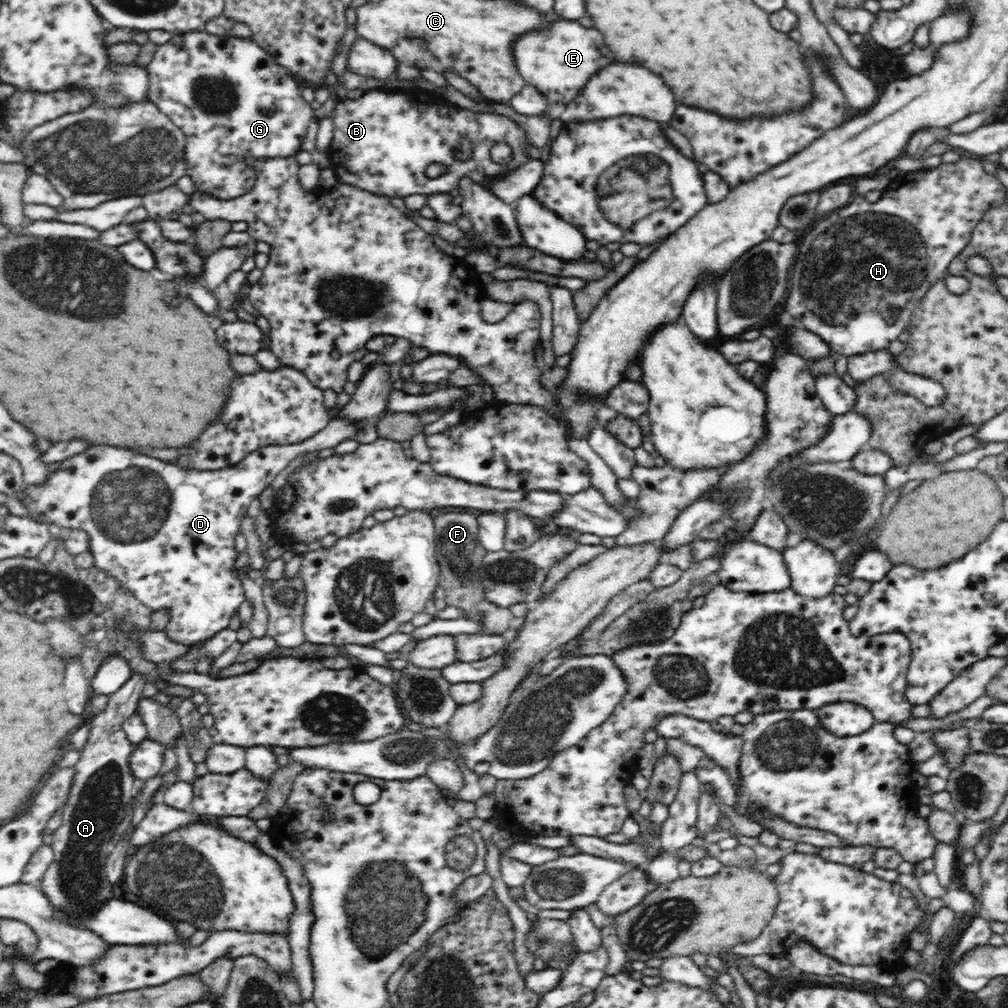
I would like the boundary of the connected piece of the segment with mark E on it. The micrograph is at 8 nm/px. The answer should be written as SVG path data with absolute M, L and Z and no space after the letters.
M564 18L522 34L512 42L512 50L523 79L545 96L549 106L568 106L594 74L614 63L614 54L606 48L604 37L597 28L587 28L578 21Z

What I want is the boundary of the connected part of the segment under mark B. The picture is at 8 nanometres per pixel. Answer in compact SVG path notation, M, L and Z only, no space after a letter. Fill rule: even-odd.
M418 88L401 91L368 90L357 99L338 99L330 114L333 120L333 139L328 148L330 167L339 182L350 184L376 195L386 197L406 197L412 194L450 192L459 185L461 178L476 169L482 169L486 175L499 178L530 160L525 148L531 145L524 130L514 121L496 113L474 113L446 100L434 100L429 92ZM460 138L468 138L472 144L470 159L460 160L454 154L460 152ZM496 142L506 142L512 148L512 159L506 164L498 164L490 157L490 148ZM430 164L444 164L447 172L435 178L426 175Z

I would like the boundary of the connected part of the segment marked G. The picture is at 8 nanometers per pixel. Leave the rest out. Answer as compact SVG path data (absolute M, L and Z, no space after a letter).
M204 30L198 32L186 32L186 34L174 33L174 36L163 45L158 45L153 60L147 65L149 74L148 99L152 101L164 114L171 118L171 121L186 135L186 146L184 148L184 160L186 161L186 172L194 181L200 192L210 194L218 200L233 200L238 196L243 196L250 190L256 182L256 172L248 163L248 158L286 158L295 156L300 151L300 145L306 136L308 124L313 115L313 109L302 97L302 90L296 80L292 79L292 74L286 68L274 61L268 52L258 46L251 38L222 38L215 34L208 34Z

